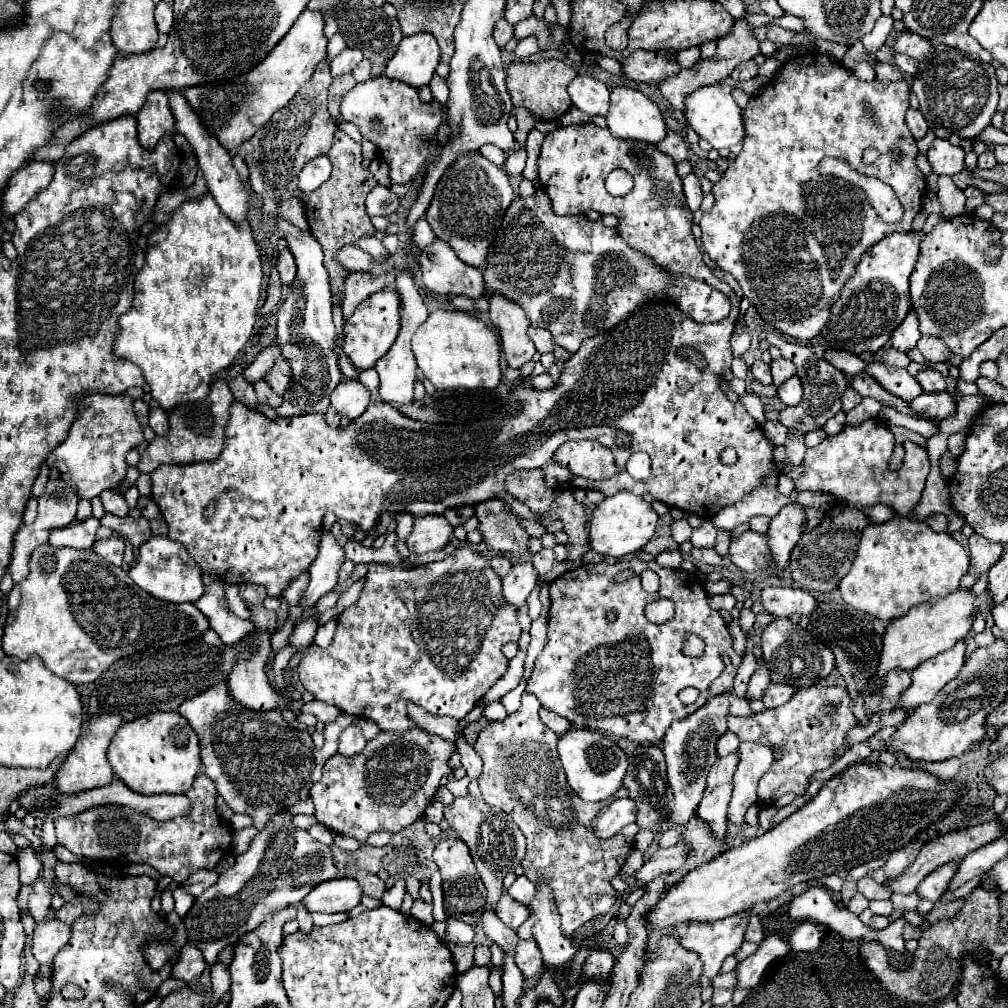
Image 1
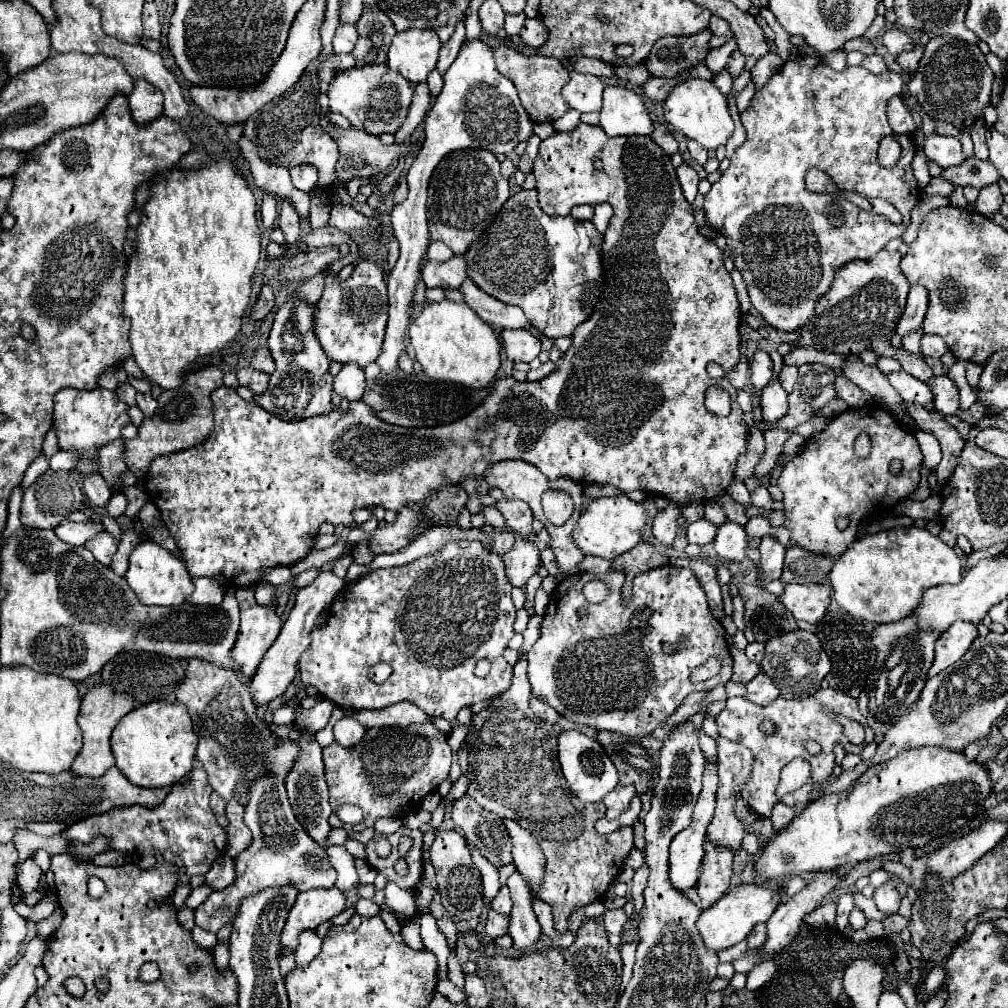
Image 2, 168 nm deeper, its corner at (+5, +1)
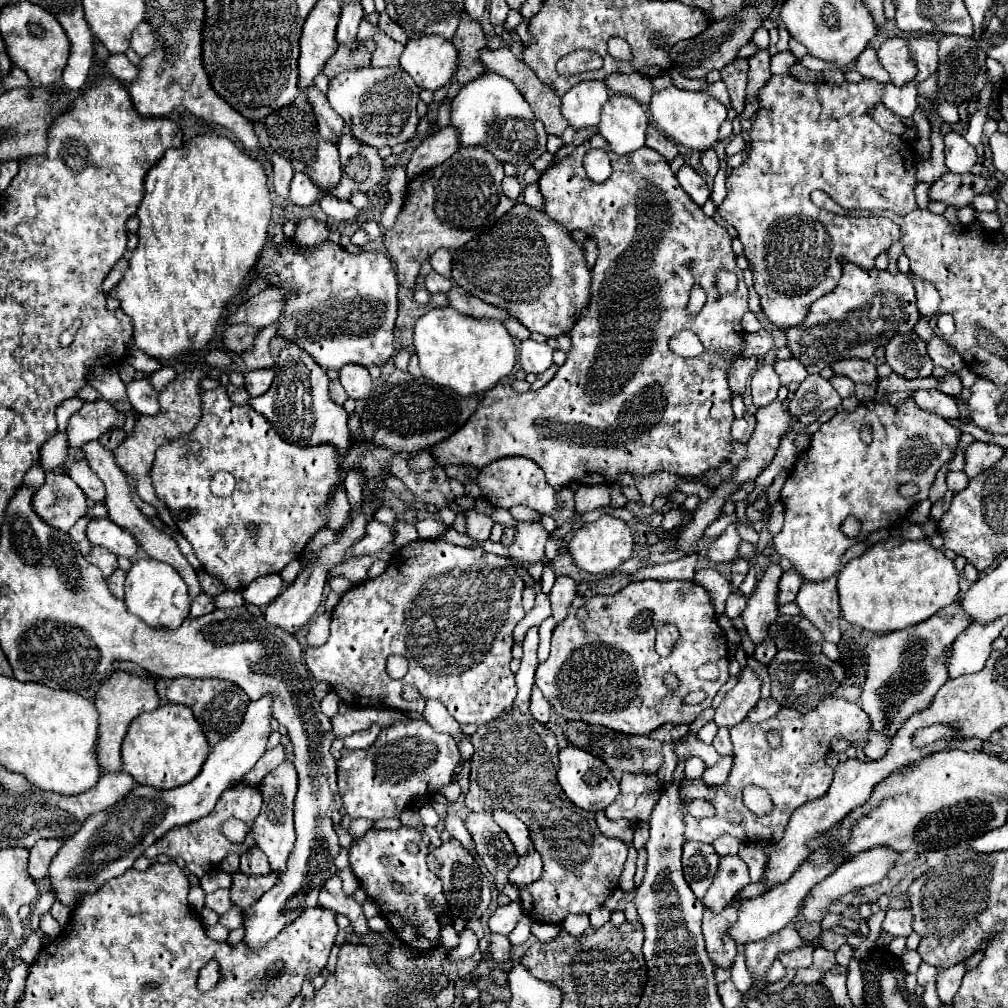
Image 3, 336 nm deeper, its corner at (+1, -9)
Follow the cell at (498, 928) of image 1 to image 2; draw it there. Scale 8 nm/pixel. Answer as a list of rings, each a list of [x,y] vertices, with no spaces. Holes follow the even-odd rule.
[[[472,851],[472,859],[474,859],[474,865],[480,869],[482,873],[482,885],[484,885],[484,903],[490,905],[492,899],[496,897],[498,889],[500,889],[500,881],[498,881],[498,869],[492,867],[492,863],[484,861],[484,857],[480,857],[476,851]]]

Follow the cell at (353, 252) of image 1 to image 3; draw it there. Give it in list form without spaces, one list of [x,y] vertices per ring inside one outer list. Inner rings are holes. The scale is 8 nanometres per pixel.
[[[268,287],[242,303],[236,311],[226,317],[228,325],[248,323],[254,329],[264,329],[280,317],[280,307],[284,307],[284,291],[276,291],[276,287]]]

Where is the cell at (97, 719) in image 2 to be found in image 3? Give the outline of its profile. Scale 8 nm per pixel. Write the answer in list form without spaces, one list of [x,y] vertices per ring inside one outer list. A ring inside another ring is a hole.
[[[116,669],[112,673],[112,677],[98,689],[94,703],[96,703],[96,709],[100,713],[100,739],[98,739],[100,765],[104,767],[104,771],[118,771],[118,769],[122,769],[120,745],[122,745],[122,739],[128,731],[128,725],[140,713],[154,711],[160,705],[160,697],[156,693],[154,681],[150,677]]]

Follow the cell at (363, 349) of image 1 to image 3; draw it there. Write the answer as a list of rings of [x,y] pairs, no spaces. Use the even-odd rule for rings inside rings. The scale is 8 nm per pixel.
[[[270,237],[262,247],[256,261],[258,275],[268,279],[270,287],[286,291],[286,307],[276,323],[276,333],[290,343],[304,349],[322,369],[340,369],[348,363],[364,367],[384,365],[394,353],[394,321],[398,309],[398,281],[390,257],[380,251],[362,251],[358,255],[348,253],[344,247],[330,239],[320,247],[300,247],[294,239],[284,237],[280,245]]]

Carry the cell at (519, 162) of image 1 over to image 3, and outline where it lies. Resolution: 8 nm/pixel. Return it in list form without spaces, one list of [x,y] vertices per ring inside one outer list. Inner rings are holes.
[[[506,177],[506,179],[502,181],[502,189],[504,189],[504,193],[506,193],[510,199],[514,199],[514,201],[518,201],[518,197],[522,195],[522,185],[520,185],[520,179],[518,179],[518,177]]]

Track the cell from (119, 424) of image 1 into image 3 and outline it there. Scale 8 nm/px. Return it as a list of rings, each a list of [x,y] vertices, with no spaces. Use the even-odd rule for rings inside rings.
[[[98,399],[92,403],[86,401],[84,407],[70,417],[66,433],[70,447],[80,449],[84,443],[96,441],[106,431],[122,425],[124,425],[124,415],[118,413],[108,401]]]

